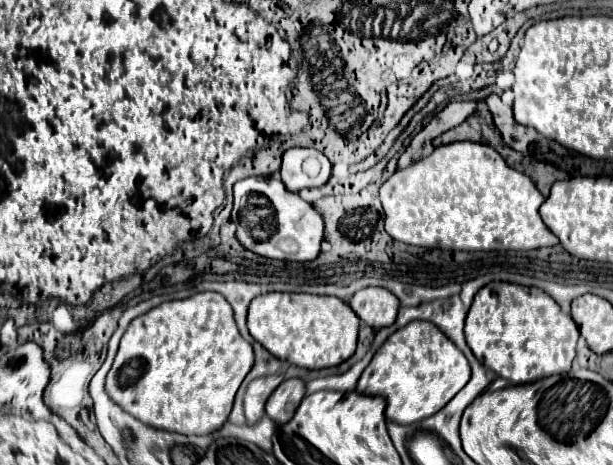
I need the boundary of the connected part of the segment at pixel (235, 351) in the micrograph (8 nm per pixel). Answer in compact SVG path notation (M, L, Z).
M203 291L181 301L167 301L135 317L123 333L115 361L107 373L105 389L117 405L139 421L183 435L207 435L227 421L235 393L255 363L253 347L239 335L233 309L221 293Z

